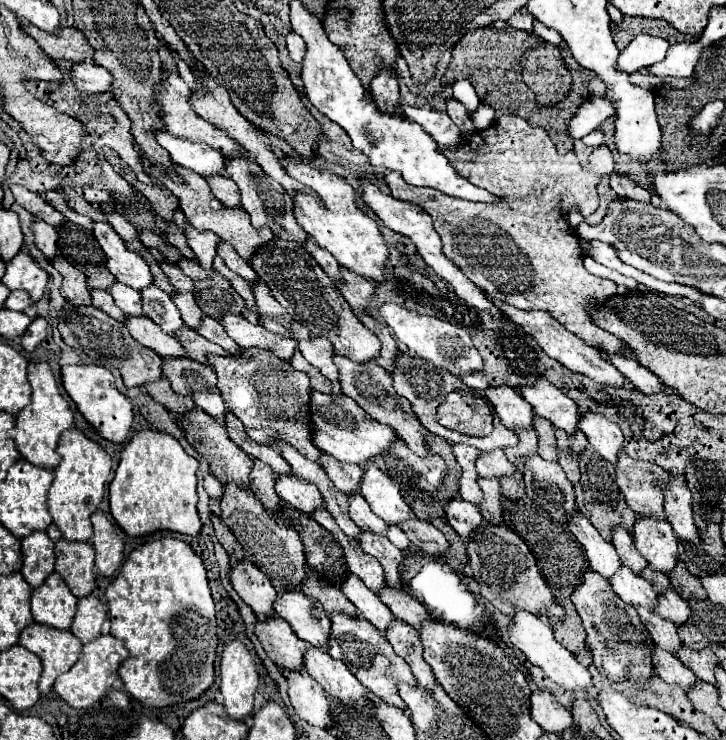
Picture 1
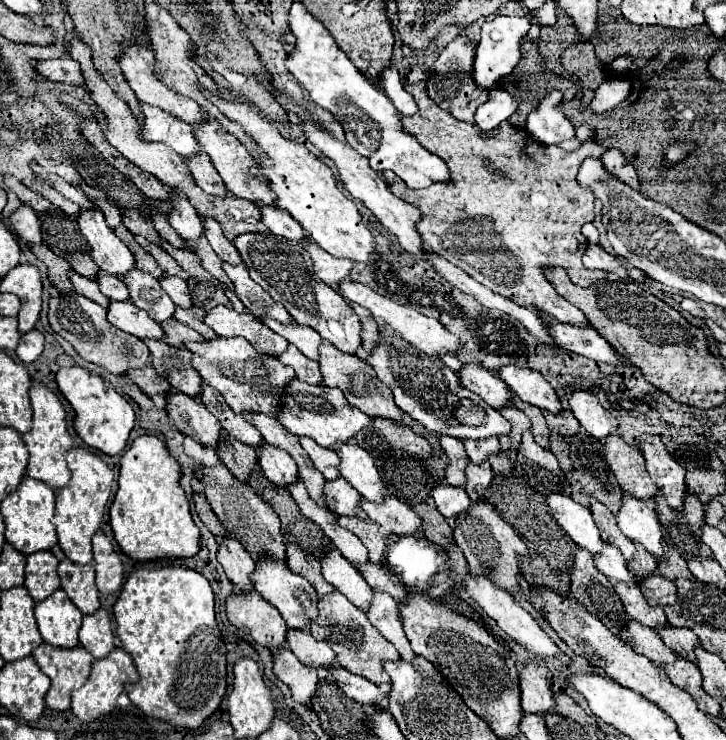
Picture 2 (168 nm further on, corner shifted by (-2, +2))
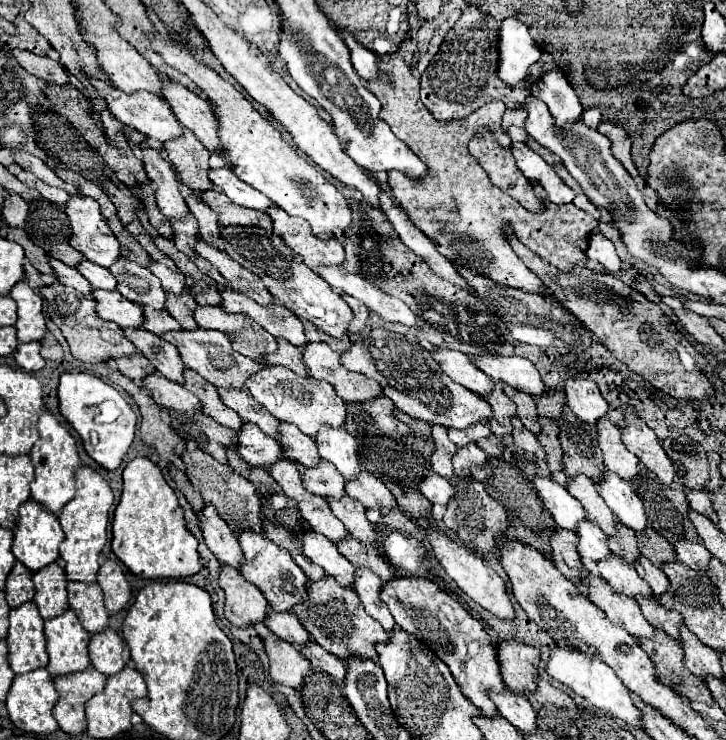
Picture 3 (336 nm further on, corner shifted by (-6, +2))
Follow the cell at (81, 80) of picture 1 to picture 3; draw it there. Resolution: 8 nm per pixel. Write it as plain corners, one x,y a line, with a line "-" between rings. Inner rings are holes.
12,50
12,56
18,60
18,64
34,74
36,78
44,80
44,82
54,82
54,84
66,84
68,82
68,74
66,68
62,68
60,62
48,58
48,56
36,56
28,50

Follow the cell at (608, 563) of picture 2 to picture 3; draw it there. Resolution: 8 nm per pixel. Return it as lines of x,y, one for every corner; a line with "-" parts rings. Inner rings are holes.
584,518
582,522
578,522
576,526
576,534
578,534
578,554
582,556
582,560
588,562
598,562
602,558
606,558
606,554
610,554
608,550
608,536
588,518

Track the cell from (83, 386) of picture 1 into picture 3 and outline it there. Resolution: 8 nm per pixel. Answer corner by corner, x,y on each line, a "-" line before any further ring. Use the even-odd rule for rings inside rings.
64,372
58,386
58,408
80,434
88,456
106,470
116,470
126,456
136,430
136,414
122,394
86,372

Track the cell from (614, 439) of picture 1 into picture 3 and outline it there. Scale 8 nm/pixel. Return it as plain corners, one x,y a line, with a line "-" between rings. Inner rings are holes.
568,378
564,382
564,402
582,422
588,424
596,424
596,420
608,412
608,404
598,386
586,378

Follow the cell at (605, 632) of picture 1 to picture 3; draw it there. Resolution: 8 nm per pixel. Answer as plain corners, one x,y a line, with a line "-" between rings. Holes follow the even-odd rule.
556,526
554,534
550,536
550,548
552,548
552,562
554,566
564,572
564,576
568,580
572,580
576,586
578,584
578,570
582,570
582,560
578,558
576,546
574,542
578,542
578,538
574,538
574,532
564,530
560,526

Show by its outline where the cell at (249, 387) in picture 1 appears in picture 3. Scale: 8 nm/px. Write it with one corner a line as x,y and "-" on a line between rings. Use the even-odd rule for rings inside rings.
176,330
176,332
166,332
162,334
162,338
170,344
174,344
180,352
182,362
196,370
204,380
212,382
214,386
234,386
234,388
242,388
246,378
250,378
250,374
258,372
264,364
250,360
238,352
232,350
232,342
218,330

